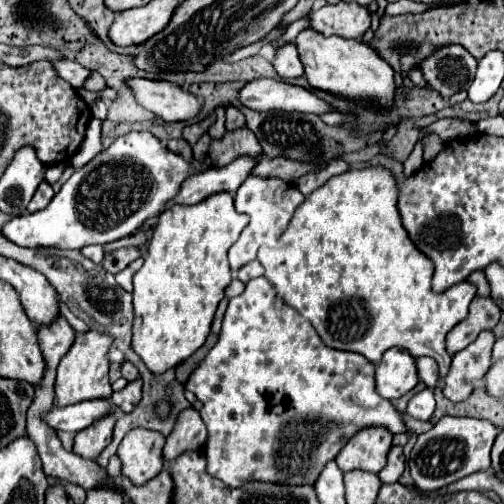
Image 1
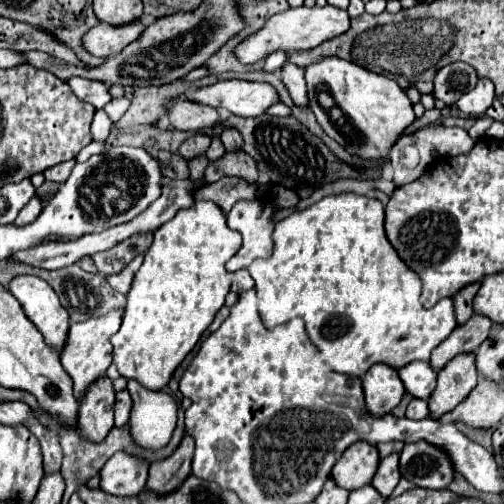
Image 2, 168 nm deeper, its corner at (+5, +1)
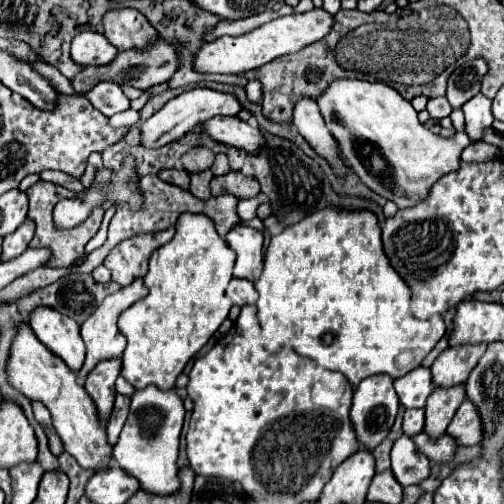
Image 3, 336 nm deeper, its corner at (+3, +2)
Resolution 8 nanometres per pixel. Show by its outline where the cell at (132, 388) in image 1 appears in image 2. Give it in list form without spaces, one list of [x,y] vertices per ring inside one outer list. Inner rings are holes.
[[[127,390],[117,392],[117,400],[115,400],[115,426],[123,426],[129,420],[129,412],[131,412],[131,394]]]

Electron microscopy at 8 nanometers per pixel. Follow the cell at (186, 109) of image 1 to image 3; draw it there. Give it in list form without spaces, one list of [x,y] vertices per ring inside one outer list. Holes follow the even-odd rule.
[[[213,117],[205,121],[203,127],[215,141],[237,147],[251,155],[257,155],[259,149],[265,145],[263,133],[237,117]]]

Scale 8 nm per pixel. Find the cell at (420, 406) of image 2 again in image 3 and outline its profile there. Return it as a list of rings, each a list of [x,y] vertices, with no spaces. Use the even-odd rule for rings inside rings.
[[[407,409],[403,417],[403,433],[413,437],[413,433],[421,433],[425,423],[425,413],[423,409]]]

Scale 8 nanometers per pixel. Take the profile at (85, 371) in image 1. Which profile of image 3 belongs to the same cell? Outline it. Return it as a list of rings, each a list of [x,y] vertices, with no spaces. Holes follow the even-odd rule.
[[[137,279],[137,281],[133,281],[131,285],[121,287],[117,293],[105,297],[105,301],[97,307],[97,311],[81,325],[81,337],[83,337],[83,341],[85,341],[85,345],[87,345],[87,359],[85,359],[85,365],[83,365],[81,373],[77,373],[77,383],[83,385],[87,373],[89,373],[99,361],[103,361],[103,359],[113,359],[113,357],[121,357],[121,353],[123,353],[127,341],[125,341],[125,337],[119,333],[119,329],[117,329],[117,319],[119,319],[119,315],[121,315],[127,307],[131,307],[135,301],[143,299],[145,295],[147,295],[147,289],[145,289],[145,285],[143,285],[143,279]]]

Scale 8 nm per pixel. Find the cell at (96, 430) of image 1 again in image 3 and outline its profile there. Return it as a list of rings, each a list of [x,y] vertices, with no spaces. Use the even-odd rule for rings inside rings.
[[[121,359],[117,361],[101,361],[101,365],[95,365],[93,373],[89,373],[85,381],[85,389],[91,395],[91,399],[97,405],[99,417],[107,419],[113,411],[115,401],[115,379],[121,371]]]

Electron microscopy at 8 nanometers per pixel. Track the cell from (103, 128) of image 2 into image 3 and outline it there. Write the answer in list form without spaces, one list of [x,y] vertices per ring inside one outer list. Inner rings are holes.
[[[127,109],[127,111],[121,111],[117,115],[113,115],[109,119],[109,123],[113,127],[121,127],[121,125],[135,125],[139,121],[139,111],[133,111],[133,109]]]

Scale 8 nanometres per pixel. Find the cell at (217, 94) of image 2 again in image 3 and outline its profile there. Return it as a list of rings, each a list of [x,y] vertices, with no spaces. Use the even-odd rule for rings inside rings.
[[[199,87],[191,89],[191,91],[181,93],[179,97],[171,99],[161,111],[157,111],[153,117],[149,117],[139,127],[139,131],[141,131],[141,145],[147,147],[147,149],[159,149],[163,145],[169,145],[169,143],[181,139],[183,135],[193,131],[203,121],[209,121],[211,117],[217,117],[217,115],[237,115],[239,111],[241,111],[241,105],[229,93],[219,93],[219,91],[211,91],[211,89],[199,89]]]

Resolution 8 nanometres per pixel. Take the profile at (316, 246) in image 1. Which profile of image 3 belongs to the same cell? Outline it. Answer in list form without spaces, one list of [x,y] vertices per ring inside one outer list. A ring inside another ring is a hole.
[[[323,209],[317,213],[311,213],[309,217],[305,217],[303,221],[299,221],[293,227],[287,227],[285,231],[281,231],[279,235],[275,235],[269,243],[267,255],[265,255],[265,267],[261,277],[255,281],[255,289],[259,293],[259,301],[257,301],[257,317],[263,329],[263,345],[269,353],[279,353],[279,349],[283,349],[283,345],[289,345],[295,353],[299,353],[301,357],[309,357],[315,363],[319,363],[321,367],[329,369],[329,371],[339,371],[343,373],[349,383],[353,385],[353,389],[371,375],[389,375],[393,379],[399,379],[401,375],[413,371],[415,367],[421,365],[421,361],[425,359],[425,355],[439,343],[439,339],[445,333],[445,323],[439,315],[427,319],[427,321],[419,321],[411,315],[409,311],[409,303],[411,303],[411,291],[405,285],[405,281],[401,281],[401,277],[395,273],[395,269],[389,265],[389,259],[383,253],[383,245],[381,245],[381,229],[377,225],[377,217],[369,211],[337,211],[337,209]]]

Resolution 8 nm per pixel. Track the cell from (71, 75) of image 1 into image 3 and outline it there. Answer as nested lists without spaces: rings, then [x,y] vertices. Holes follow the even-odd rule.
[[[101,81],[89,93],[85,93],[85,97],[105,117],[113,117],[115,113],[121,113],[121,111],[129,109],[129,99],[121,91],[121,87],[117,83],[111,83],[111,81]]]

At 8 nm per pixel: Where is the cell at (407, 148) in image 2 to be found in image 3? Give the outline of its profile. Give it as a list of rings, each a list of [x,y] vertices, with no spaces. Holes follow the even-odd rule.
[[[485,141],[473,143],[465,147],[461,153],[463,161],[493,161],[493,157],[501,157],[501,151],[495,145],[489,145]]]

